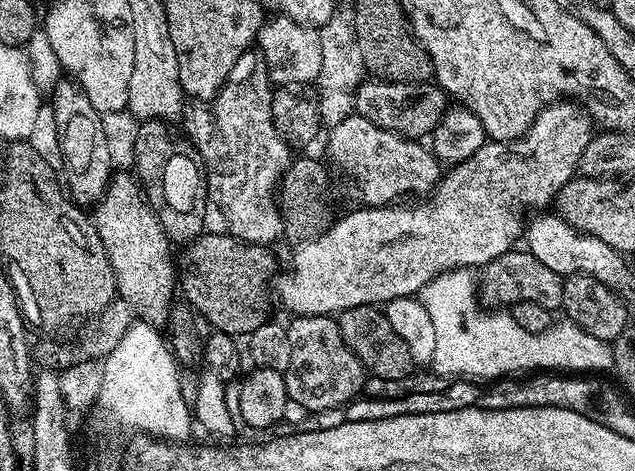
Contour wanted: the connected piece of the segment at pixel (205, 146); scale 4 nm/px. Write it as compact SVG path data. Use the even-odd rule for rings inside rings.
M259 73L253 76L252 86L241 92L240 98L244 102L225 93L224 103L216 100L211 104L193 105L196 107L187 111L186 123L188 122L188 130L192 133L190 142L202 163L203 177L208 177L208 194L228 225L225 226L227 233L249 244L272 244L276 237L279 239L284 233L284 222L280 219L280 209L274 195L280 185L280 178L284 175L284 169L289 164L290 148L280 139L280 133L276 130L270 79L267 73Z

